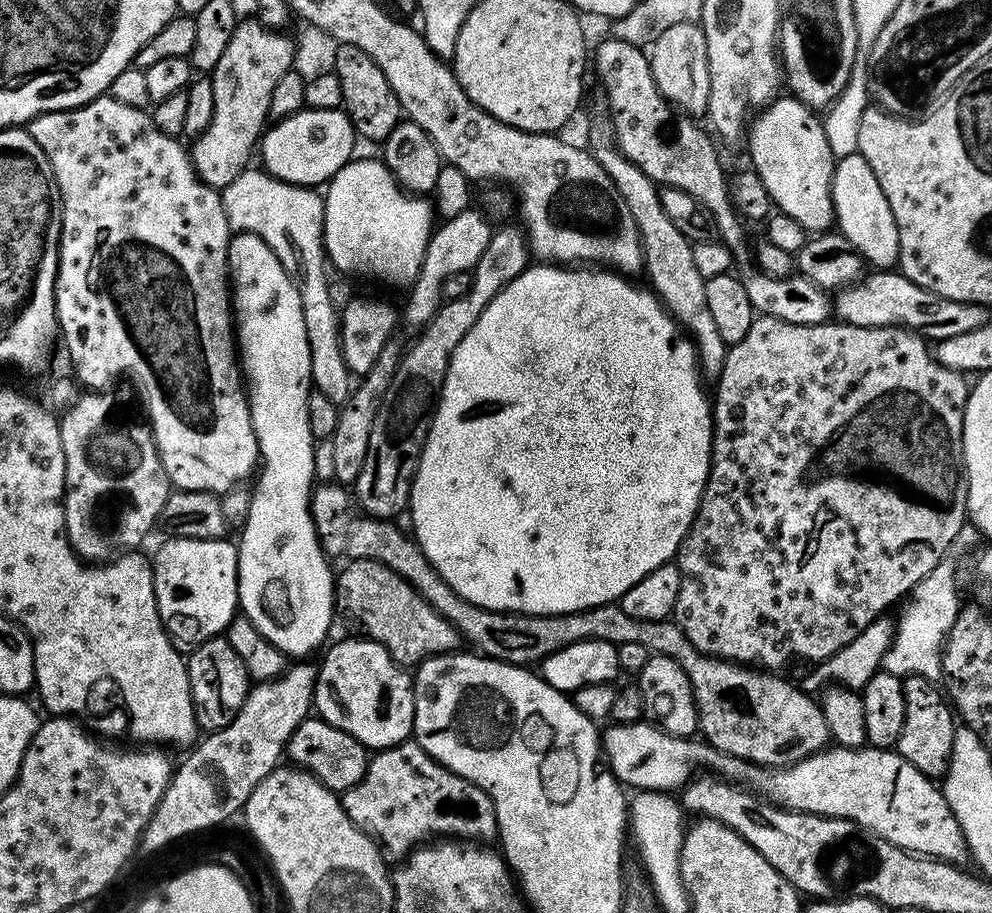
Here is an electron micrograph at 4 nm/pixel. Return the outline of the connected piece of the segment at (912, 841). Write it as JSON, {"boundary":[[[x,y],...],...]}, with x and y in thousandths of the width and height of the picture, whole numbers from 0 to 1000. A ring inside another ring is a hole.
{"boundary":[[[846,817],[836,818],[834,821],[824,824],[821,828],[815,828],[811,832],[806,832],[804,837],[798,838],[797,841],[787,841],[777,847],[778,855],[774,859],[773,875],[780,882],[785,882],[789,886],[797,886],[800,889],[815,890],[819,894],[828,896],[838,896],[841,898],[858,898],[864,908],[872,907],[875,911],[880,911],[884,916],[884,921],[897,924],[900,929],[907,929],[910,933],[922,935],[927,940],[939,940],[945,944],[968,944],[977,936],[976,929],[972,924],[970,908],[966,905],[966,899],[959,890],[958,883],[952,873],[951,866],[947,862],[944,863],[939,853],[929,849],[929,847],[917,835],[913,835],[907,829],[906,824],[902,821],[892,821],[890,819],[881,819],[878,817],[868,818],[866,821],[861,819],[849,819]]]}

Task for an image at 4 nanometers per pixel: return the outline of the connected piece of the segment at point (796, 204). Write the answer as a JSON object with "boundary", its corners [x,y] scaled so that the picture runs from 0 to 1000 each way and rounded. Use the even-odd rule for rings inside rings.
{"boundary":[[[797,103],[789,104],[757,133],[752,145],[757,187],[768,195],[779,225],[804,243],[815,256],[827,256],[841,245],[839,185],[841,172],[833,156],[831,133]]]}

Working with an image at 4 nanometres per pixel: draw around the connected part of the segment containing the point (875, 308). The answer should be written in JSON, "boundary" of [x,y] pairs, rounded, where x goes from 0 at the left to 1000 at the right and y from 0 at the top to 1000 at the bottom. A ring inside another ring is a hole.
{"boundary":[[[883,296],[880,302],[872,301],[862,313],[848,319],[841,329],[841,342],[852,355],[866,359],[898,359],[918,357],[928,365],[944,364],[958,337],[957,330],[949,329],[941,320],[918,311],[906,297]]]}

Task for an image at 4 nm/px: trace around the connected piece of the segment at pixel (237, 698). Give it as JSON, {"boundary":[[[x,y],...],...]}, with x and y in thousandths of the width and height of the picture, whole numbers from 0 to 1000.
{"boundary":[[[228,699],[210,701],[193,714],[194,720],[191,717],[188,726],[194,769],[198,773],[198,792],[205,801],[207,797],[207,803],[220,802],[233,792],[248,769],[252,752],[250,735]]]}

